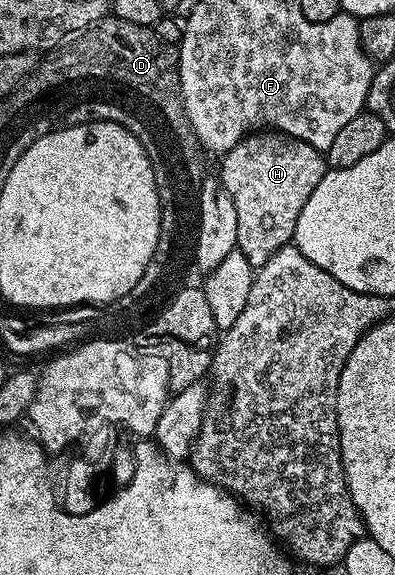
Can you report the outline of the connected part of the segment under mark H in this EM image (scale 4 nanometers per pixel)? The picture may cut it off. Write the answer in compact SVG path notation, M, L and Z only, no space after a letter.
M265 130L248 134L232 150L222 155L221 162L223 162L223 167L217 171L217 177L222 182L225 192L229 192L229 196L233 200L233 208L237 208L237 248L243 253L245 260L249 260L252 268L265 265L275 252L281 249L281 247L288 245L294 239L295 229L297 228L297 216L301 216L301 208L305 208L305 200L309 200L309 196L313 196L313 188L317 188L317 184L321 184L321 180L325 177L329 169L329 163L323 158L326 158L324 151L305 144L305 140L301 140L300 138L294 138L288 134L280 134L278 130Z

